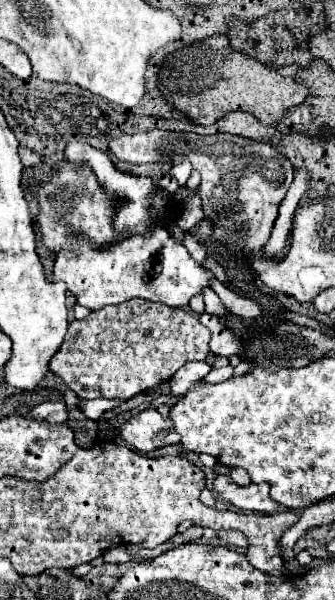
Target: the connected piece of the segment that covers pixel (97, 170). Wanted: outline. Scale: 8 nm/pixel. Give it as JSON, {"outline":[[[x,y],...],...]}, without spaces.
{"outline":[[[72,140],[66,146],[64,158],[68,162],[72,162],[72,164],[88,164],[92,168],[92,174],[96,174],[102,192],[106,192],[106,194],[112,196],[112,202],[114,202],[112,224],[114,224],[114,228],[118,232],[128,232],[130,236],[134,236],[134,234],[150,236],[152,230],[160,226],[160,220],[168,212],[170,204],[160,194],[156,194],[158,192],[158,184],[152,178],[142,178],[142,176],[132,176],[132,174],[118,172],[114,168],[112,160],[104,152],[88,146],[88,144],[76,142],[76,140]]]}

